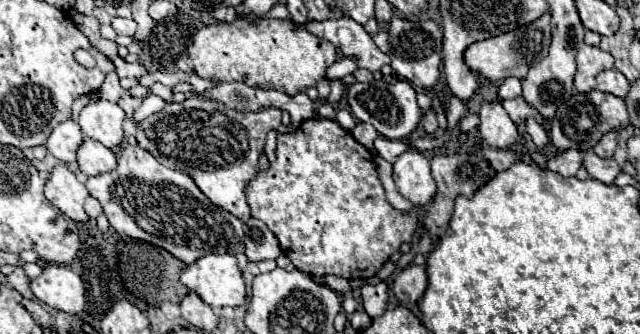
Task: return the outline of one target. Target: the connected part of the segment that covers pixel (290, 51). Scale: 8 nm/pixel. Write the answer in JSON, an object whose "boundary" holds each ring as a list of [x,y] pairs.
{"boundary":[[[237,17],[231,25],[213,23],[199,29],[189,45],[189,59],[195,65],[195,73],[203,79],[217,83],[243,81],[249,87],[295,95],[325,79],[327,67],[337,59],[337,49],[329,41],[297,29],[291,21]]]}

